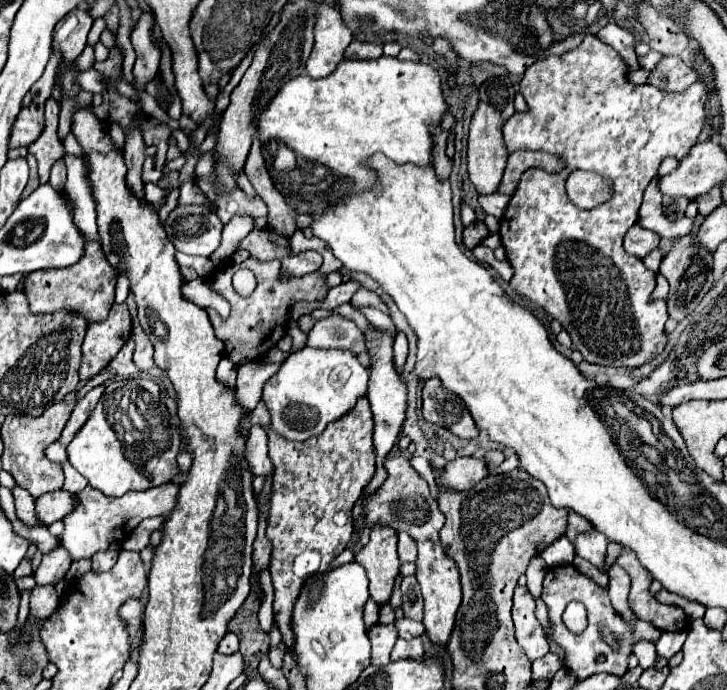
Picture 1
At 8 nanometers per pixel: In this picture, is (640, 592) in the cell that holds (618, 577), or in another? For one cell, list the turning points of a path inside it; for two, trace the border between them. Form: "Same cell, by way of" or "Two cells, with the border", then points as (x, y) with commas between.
Two cells, with the border (616, 562), (630, 576), (631, 588), (628, 602), (630, 608), (632, 608), (639, 619)

